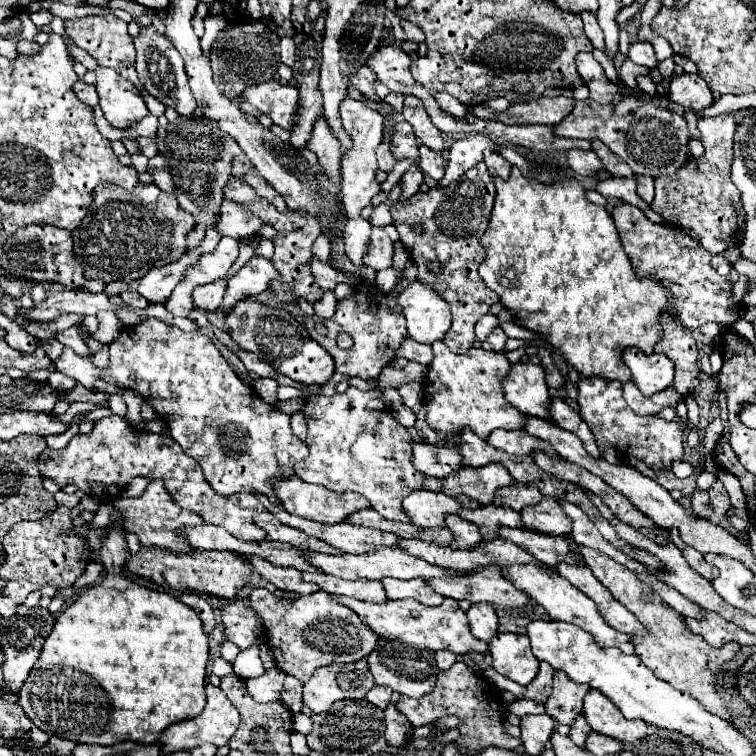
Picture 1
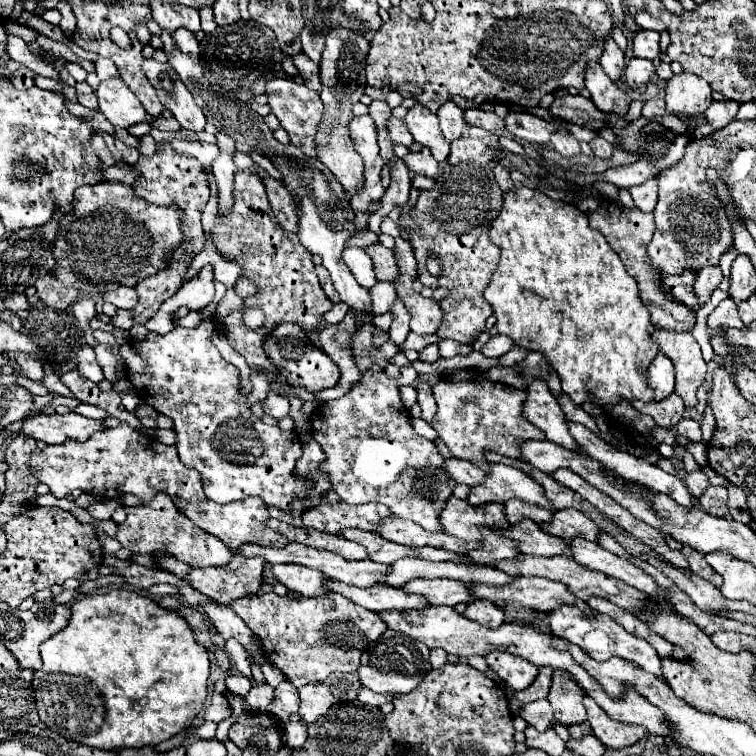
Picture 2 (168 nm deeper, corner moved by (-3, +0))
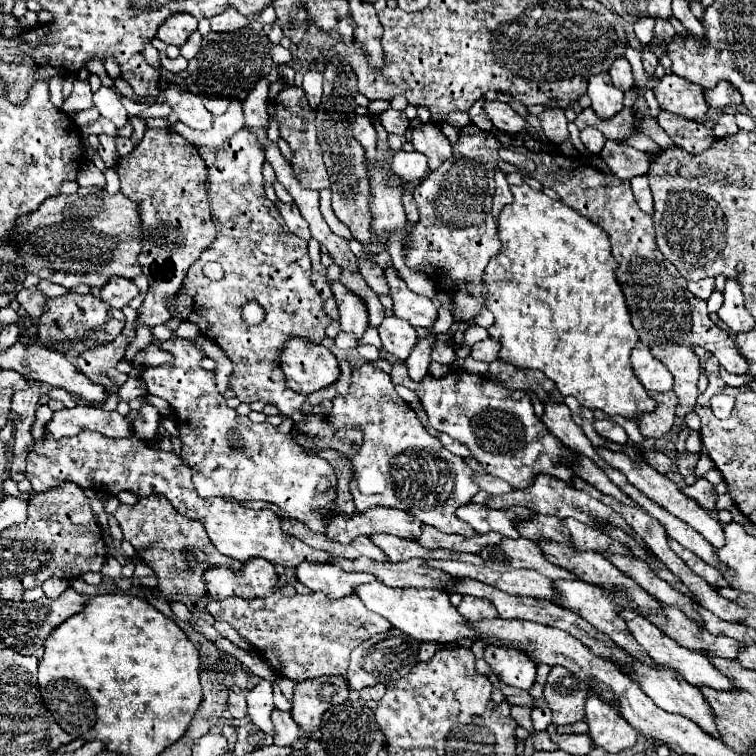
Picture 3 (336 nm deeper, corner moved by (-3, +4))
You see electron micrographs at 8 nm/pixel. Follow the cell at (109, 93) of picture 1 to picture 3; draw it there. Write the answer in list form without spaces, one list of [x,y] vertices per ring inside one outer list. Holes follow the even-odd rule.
[[[101,87],[97,93],[93,93],[93,103],[105,119],[115,123],[115,127],[123,127],[127,123],[127,111],[113,89]]]

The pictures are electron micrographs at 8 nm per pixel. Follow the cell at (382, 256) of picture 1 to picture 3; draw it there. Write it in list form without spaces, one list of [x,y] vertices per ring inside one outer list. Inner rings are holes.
[[[359,259],[359,271],[365,279],[365,283],[377,293],[377,295],[389,295],[389,285],[385,281],[385,273],[379,265],[375,265],[369,259]]]

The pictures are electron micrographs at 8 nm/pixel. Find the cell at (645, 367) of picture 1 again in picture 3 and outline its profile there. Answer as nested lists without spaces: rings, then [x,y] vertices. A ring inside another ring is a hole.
[[[637,343],[631,351],[631,367],[639,383],[647,391],[669,391],[673,387],[673,375],[669,369],[651,357],[651,349],[647,345]]]

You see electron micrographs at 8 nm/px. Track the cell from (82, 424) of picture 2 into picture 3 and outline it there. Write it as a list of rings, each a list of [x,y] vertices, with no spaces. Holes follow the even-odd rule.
[[[77,405],[73,409],[61,409],[53,413],[53,419],[45,425],[45,429],[55,437],[67,437],[77,435],[83,429],[99,431],[107,437],[131,437],[133,427],[129,421],[125,421],[123,415],[117,411],[103,411],[97,407]]]

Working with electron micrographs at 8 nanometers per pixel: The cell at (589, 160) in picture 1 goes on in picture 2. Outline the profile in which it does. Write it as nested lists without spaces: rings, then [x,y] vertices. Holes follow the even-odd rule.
[[[563,129],[563,133],[557,133],[555,137],[551,137],[551,145],[563,157],[575,157],[575,155],[581,153],[579,151],[579,141],[569,131],[565,131],[565,129]]]

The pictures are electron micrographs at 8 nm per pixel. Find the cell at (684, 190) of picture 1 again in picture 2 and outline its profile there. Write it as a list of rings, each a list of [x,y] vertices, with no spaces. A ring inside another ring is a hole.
[[[713,101],[705,113],[705,119],[713,129],[723,129],[731,121],[735,121],[737,109],[739,109],[737,101]]]

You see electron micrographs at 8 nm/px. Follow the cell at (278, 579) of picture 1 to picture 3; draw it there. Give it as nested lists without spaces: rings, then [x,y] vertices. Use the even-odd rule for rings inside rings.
[[[303,561],[297,569],[297,579],[309,587],[311,591],[321,591],[329,599],[341,599],[355,593],[357,585],[373,583],[375,575],[371,573],[355,573],[355,571],[343,571],[337,565],[311,565]]]

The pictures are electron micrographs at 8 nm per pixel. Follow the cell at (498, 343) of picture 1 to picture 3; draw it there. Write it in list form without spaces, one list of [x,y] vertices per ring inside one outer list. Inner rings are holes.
[[[483,339],[479,343],[475,343],[471,347],[471,357],[477,359],[477,361],[485,361],[485,363],[491,363],[497,359],[497,353],[499,353],[499,343],[491,341],[491,339]]]

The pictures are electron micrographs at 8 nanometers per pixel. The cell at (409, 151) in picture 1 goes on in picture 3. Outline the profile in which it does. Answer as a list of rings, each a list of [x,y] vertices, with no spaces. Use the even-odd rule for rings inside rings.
[[[387,109],[381,113],[381,125],[385,127],[387,133],[395,133],[395,135],[405,135],[409,129],[409,119],[403,111],[395,111],[395,109]]]

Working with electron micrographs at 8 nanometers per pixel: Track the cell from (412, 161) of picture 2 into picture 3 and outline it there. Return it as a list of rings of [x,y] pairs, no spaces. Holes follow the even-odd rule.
[[[397,151],[391,163],[391,171],[403,181],[403,183],[419,183],[423,177],[427,177],[427,159],[421,157],[421,153],[405,153]]]

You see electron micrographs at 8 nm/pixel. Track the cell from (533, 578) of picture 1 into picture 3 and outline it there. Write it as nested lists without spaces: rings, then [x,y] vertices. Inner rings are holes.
[[[633,659],[633,673],[627,673],[633,681],[639,683],[639,687],[655,701],[657,707],[661,707],[667,713],[679,713],[691,721],[695,721],[705,733],[709,733],[711,737],[721,737],[719,729],[717,729],[717,717],[713,715],[709,703],[705,701],[705,697],[701,695],[699,689],[695,689],[693,685],[687,685],[687,681],[683,681],[683,677],[679,677],[679,673],[667,669],[667,667],[647,667],[641,661]]]

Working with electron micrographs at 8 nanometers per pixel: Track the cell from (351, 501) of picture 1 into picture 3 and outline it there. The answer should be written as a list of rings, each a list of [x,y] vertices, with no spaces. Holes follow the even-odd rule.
[[[375,507],[367,513],[351,515],[351,517],[333,517],[327,523],[327,537],[337,543],[351,543],[359,535],[375,535],[375,533],[391,533],[401,539],[419,539],[423,531],[423,523],[409,513]]]

